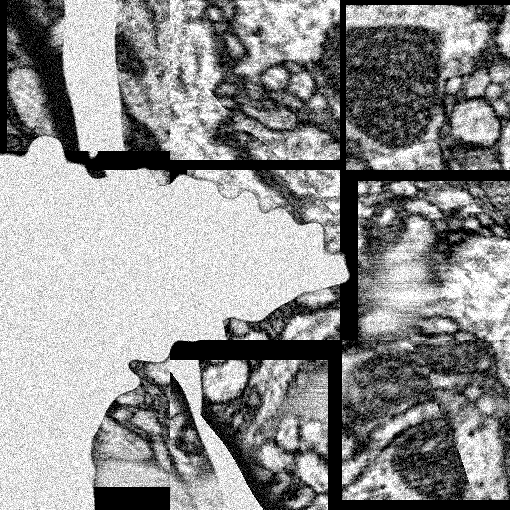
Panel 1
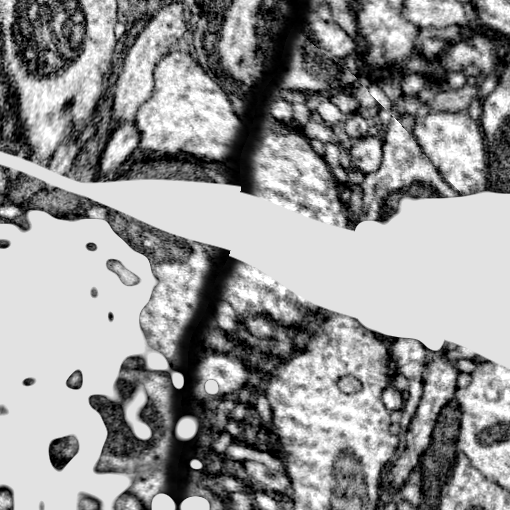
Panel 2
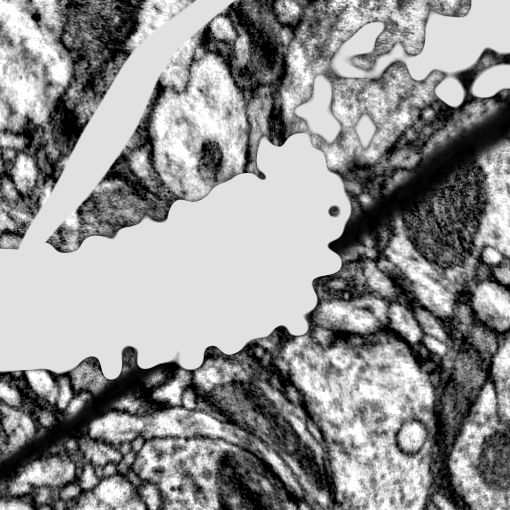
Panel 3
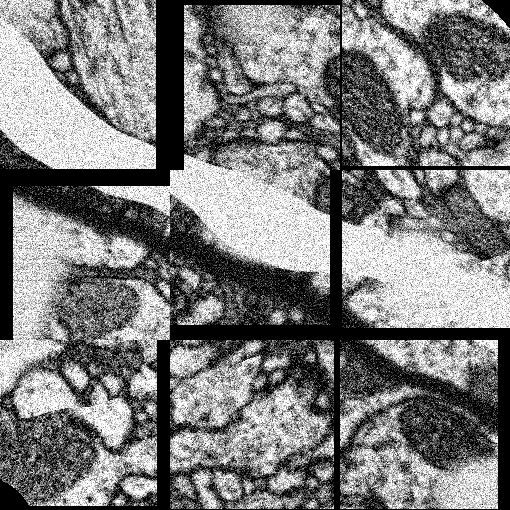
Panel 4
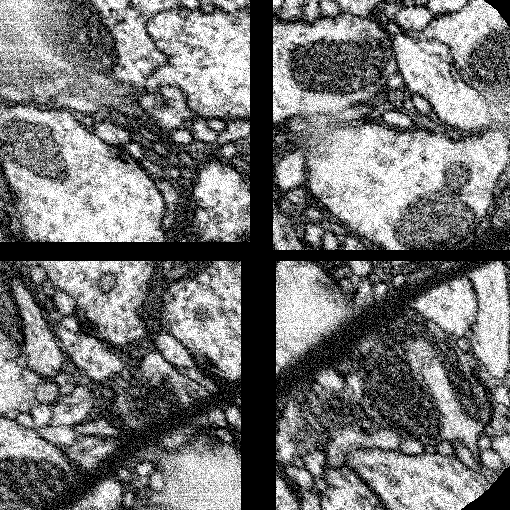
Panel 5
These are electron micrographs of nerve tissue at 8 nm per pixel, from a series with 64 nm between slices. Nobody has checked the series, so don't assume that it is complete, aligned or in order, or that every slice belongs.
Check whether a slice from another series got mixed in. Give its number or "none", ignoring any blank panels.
none

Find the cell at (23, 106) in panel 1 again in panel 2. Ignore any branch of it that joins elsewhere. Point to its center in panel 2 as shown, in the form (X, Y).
(135, 86)

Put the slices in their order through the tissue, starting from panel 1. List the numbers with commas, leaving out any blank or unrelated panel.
1, 3, 4, 5, 2

